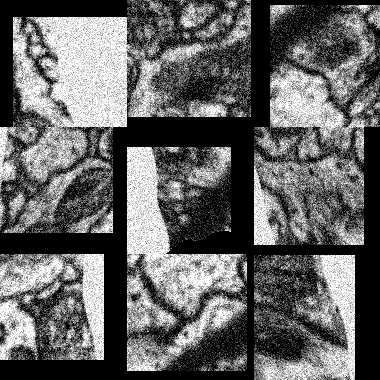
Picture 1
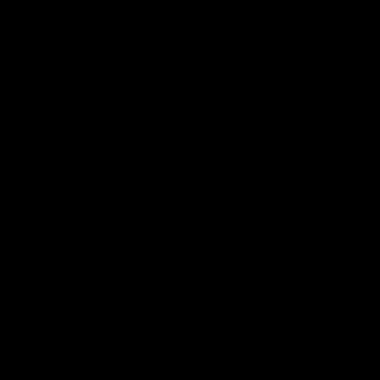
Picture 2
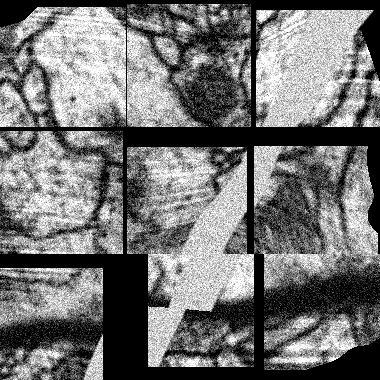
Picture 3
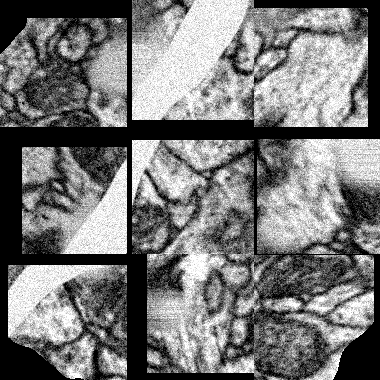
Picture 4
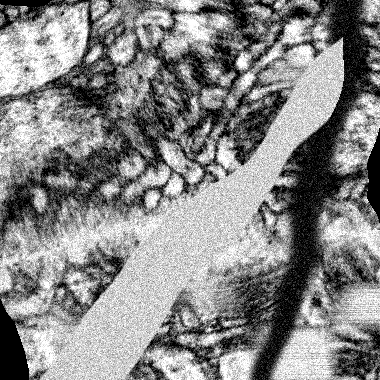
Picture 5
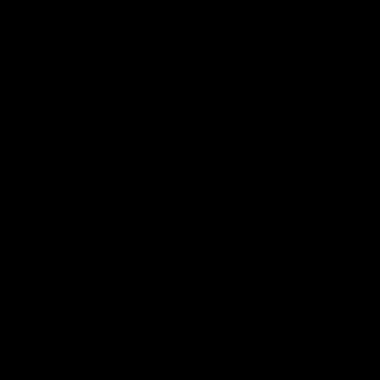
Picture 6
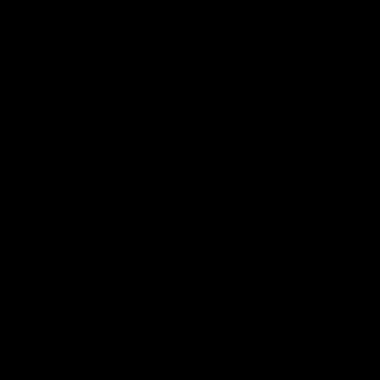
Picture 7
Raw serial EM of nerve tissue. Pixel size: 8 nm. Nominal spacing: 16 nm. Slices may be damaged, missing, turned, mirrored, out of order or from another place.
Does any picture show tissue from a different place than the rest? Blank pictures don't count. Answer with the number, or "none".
5

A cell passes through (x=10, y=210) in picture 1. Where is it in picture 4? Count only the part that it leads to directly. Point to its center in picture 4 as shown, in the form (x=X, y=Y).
(x=55, y=197)

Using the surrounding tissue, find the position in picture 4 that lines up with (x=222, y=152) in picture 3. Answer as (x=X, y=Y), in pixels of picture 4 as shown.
(x=352, y=236)

